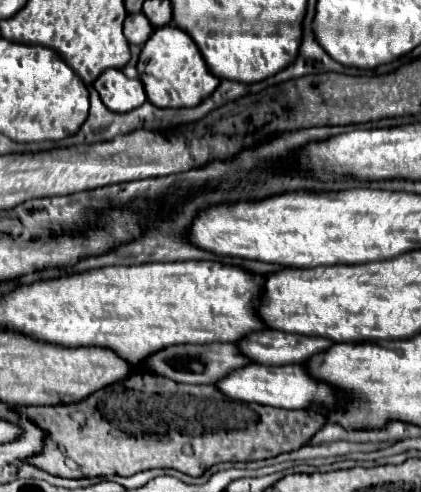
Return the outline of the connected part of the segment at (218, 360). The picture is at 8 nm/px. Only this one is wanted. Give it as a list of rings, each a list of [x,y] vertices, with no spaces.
[[[182,344],[182,346],[170,346],[164,348],[156,354],[150,354],[144,360],[144,366],[160,376],[166,376],[174,382],[184,382],[184,384],[218,384],[218,380],[222,380],[222,376],[228,376],[230,372],[246,366],[246,364],[254,364],[252,360],[248,360],[248,356],[242,356],[238,352],[236,344]]]

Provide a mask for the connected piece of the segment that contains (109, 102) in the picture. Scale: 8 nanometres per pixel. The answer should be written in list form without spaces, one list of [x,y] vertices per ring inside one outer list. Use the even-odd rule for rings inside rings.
[[[106,70],[94,82],[96,92],[100,94],[106,108],[114,112],[130,112],[146,102],[144,86],[138,78],[126,78],[122,70]]]

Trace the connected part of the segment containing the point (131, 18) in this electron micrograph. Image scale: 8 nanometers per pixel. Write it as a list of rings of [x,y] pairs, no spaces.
[[[138,12],[138,14],[128,14],[126,20],[124,20],[124,36],[130,44],[136,44],[136,46],[144,46],[146,40],[150,38],[152,34],[152,24],[148,22],[148,18]]]

